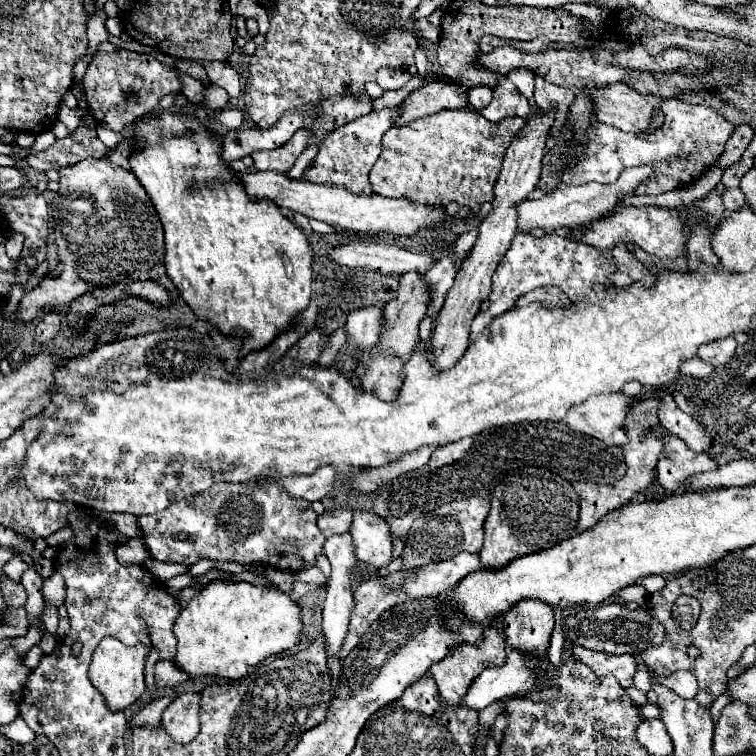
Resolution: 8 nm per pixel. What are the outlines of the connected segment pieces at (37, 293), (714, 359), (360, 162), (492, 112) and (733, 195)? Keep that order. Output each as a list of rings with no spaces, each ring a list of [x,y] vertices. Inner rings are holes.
[[[88,157],[60,169],[60,199],[52,203],[58,267],[50,277],[20,299],[18,321],[32,321],[42,307],[64,311],[84,293],[112,283],[142,281],[148,271],[164,261],[164,239],[158,213],[132,171],[108,159]]]
[[[726,337],[726,339],[718,339],[712,343],[706,343],[700,347],[698,357],[702,357],[706,363],[718,367],[718,365],[726,365],[736,351],[736,339],[734,337]]]
[[[402,105],[386,107],[382,111],[372,111],[364,117],[358,117],[348,125],[342,125],[340,129],[336,129],[336,133],[328,133],[328,137],[320,143],[320,151],[312,167],[306,171],[306,179],[318,185],[344,187],[356,195],[372,195],[374,191],[368,181],[368,173],[382,151],[382,135],[396,125],[400,113],[402,113]]]
[[[502,77],[494,89],[494,99],[488,107],[484,107],[480,113],[498,123],[502,121],[504,117],[522,117],[522,119],[528,119],[530,115],[530,103],[528,99],[512,85],[512,83],[506,83],[508,79]]]
[[[734,187],[734,189],[726,189],[724,195],[722,195],[722,203],[726,207],[726,213],[732,213],[736,209],[740,209],[746,201],[744,201],[744,193],[740,191],[740,187]]]

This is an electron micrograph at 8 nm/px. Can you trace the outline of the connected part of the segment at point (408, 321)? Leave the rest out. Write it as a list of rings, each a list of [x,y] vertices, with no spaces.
[[[404,273],[398,295],[386,307],[386,329],[378,345],[394,351],[402,359],[408,357],[418,343],[418,323],[428,303],[428,291],[422,279],[424,275],[420,273]]]

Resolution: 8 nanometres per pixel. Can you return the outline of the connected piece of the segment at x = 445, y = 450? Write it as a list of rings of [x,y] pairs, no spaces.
[[[466,437],[466,439],[460,439],[460,441],[456,441],[456,443],[438,447],[438,449],[432,453],[432,457],[430,457],[430,461],[428,461],[428,467],[430,467],[430,469],[436,469],[436,467],[442,467],[442,465],[448,465],[448,463],[460,459],[470,447],[472,447],[472,439],[468,439],[468,437]]]

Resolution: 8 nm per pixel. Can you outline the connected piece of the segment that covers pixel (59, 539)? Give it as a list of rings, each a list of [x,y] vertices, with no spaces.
[[[64,527],[57,532],[53,533],[49,537],[45,538],[48,546],[57,547],[62,543],[70,540],[73,537],[73,532],[69,527]]]

